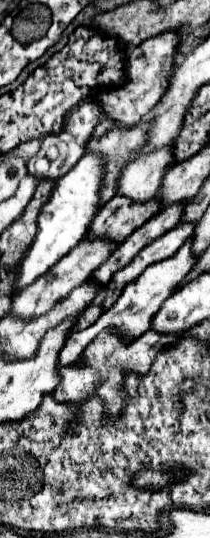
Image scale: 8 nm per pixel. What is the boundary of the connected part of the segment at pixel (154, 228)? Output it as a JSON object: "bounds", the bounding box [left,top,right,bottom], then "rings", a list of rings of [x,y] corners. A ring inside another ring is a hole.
{"bounds":[92,200,186,284],"rings":[[[186,200],[182,204],[170,204],[160,214],[150,218],[146,224],[142,224],[138,230],[134,230],[118,248],[116,252],[92,274],[92,280],[98,280],[100,284],[108,284],[114,272],[124,268],[132,262],[132,258],[150,242],[178,226],[178,216],[182,216],[182,206],[186,206]]]}

